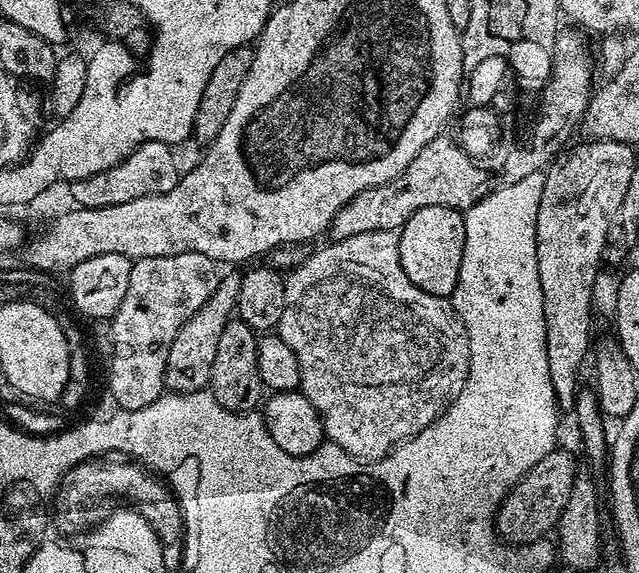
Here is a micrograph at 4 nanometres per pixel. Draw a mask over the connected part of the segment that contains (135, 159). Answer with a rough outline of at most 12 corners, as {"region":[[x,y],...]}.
{"region":[[140,143],[120,163],[70,184],[75,207],[169,193],[172,144]]}

